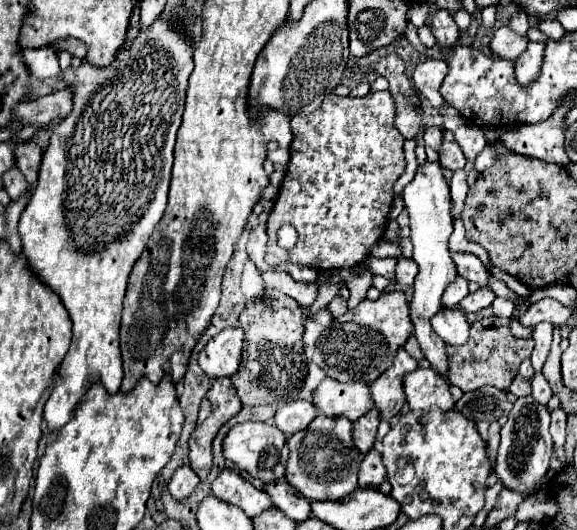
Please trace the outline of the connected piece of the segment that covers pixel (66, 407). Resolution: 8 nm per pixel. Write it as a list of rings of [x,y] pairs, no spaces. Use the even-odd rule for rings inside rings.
[[[159,18],[105,68],[85,64],[61,72],[57,52],[49,46],[41,50],[25,50],[25,64],[35,78],[61,74],[73,88],[75,96],[73,112],[51,134],[37,186],[19,220],[19,236],[27,268],[61,298],[73,322],[73,348],[57,372],[51,402],[45,404],[47,428],[55,432],[69,422],[71,412],[93,384],[103,384],[111,396],[119,392],[123,380],[123,360],[119,350],[123,298],[129,274],[167,206],[175,134],[181,124],[193,58],[187,38],[167,20]]]

